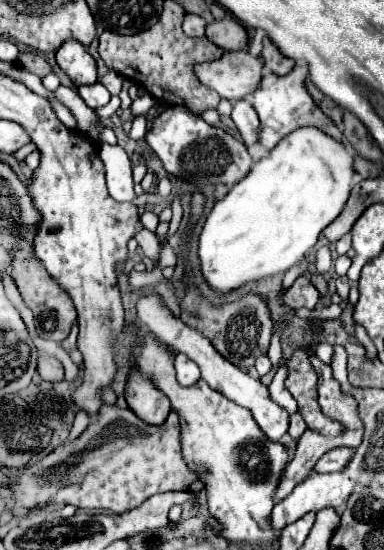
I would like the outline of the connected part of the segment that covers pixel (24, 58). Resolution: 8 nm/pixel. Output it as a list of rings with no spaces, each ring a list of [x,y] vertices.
[[[24,51],[24,53],[20,53],[20,61],[18,61],[16,65],[22,67],[22,69],[28,69],[28,71],[32,71],[32,73],[36,73],[38,77],[42,77],[42,75],[48,73],[48,71],[52,71],[50,65],[48,65],[48,61],[46,61],[42,55],[34,53],[34,51]]]

